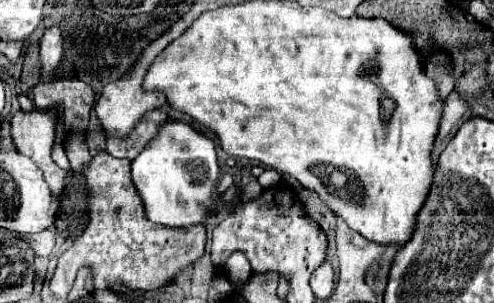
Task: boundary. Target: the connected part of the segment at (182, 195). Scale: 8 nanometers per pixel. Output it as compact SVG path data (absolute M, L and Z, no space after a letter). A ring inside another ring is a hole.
M166 120L154 140L132 162L132 180L144 200L146 216L162 226L192 226L210 218L210 194L218 182L216 146L192 126Z

